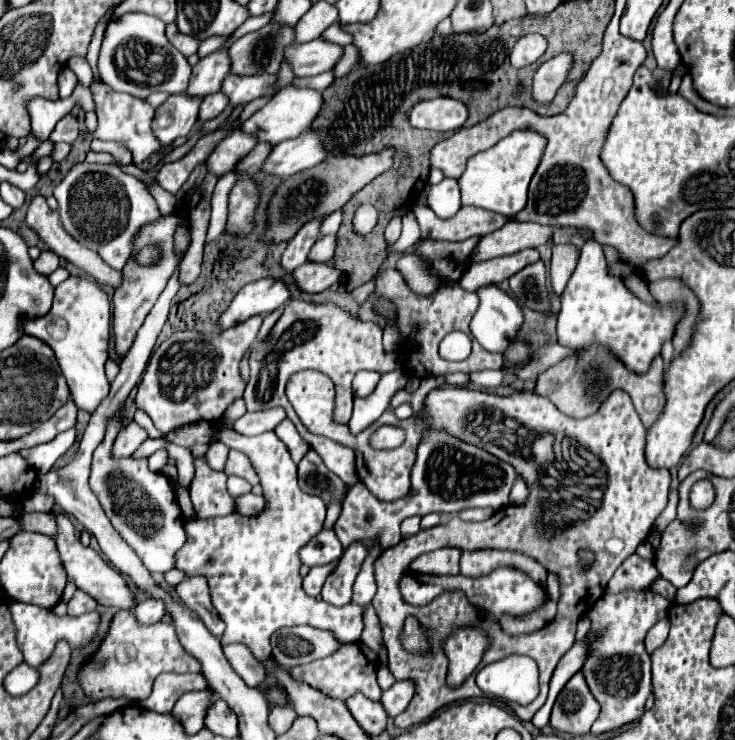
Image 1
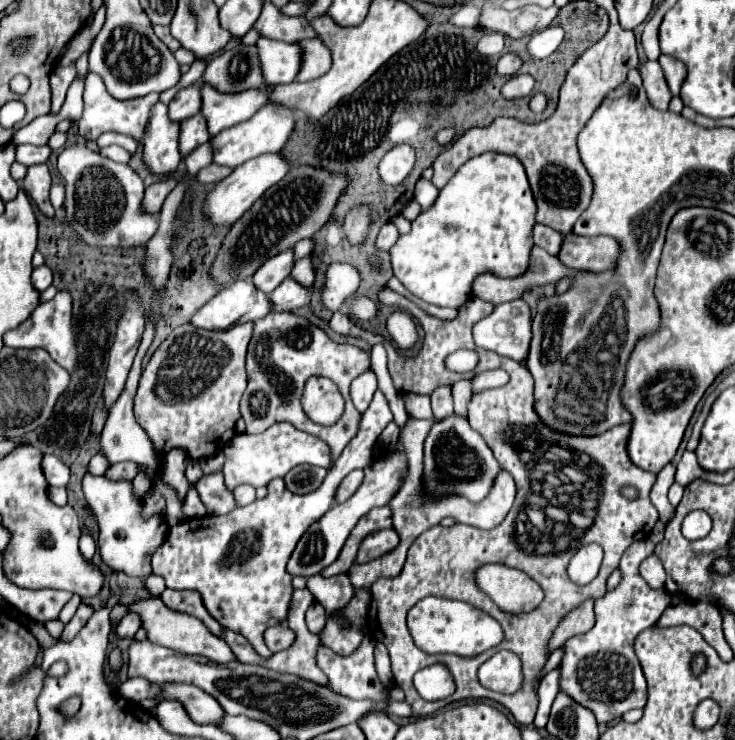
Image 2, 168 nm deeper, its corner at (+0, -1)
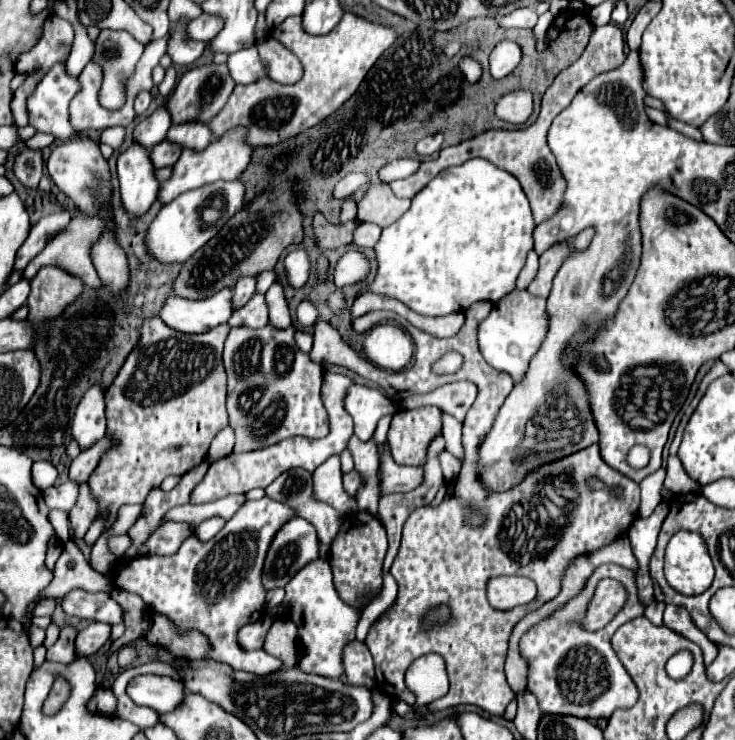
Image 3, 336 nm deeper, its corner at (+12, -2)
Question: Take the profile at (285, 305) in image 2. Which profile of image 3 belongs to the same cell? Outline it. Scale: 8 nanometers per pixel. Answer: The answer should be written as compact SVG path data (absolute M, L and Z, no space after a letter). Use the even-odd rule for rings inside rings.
M254 295L242 309L238 309L230 321L232 327L238 325L248 325L248 327L264 327L268 325L268 303L266 303L266 295Z

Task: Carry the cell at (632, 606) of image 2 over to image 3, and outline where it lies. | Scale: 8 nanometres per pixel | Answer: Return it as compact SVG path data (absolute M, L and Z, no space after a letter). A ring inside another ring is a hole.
M608 563L596 569L596 573L588 579L588 585L576 599L572 599L566 607L556 611L556 615L552 615L550 619L544 619L542 623L534 625L522 637L520 651L522 657L528 661L528 691L536 695L540 709L544 713L600 719L610 717L616 709L632 707L638 701L638 689L630 679L630 675L626 673L620 659L616 657L610 639L620 625L644 615L644 609L646 607L640 603L636 593L636 575L630 569ZM606 577L624 583L624 587L628 589L628 603L604 629L586 631L582 627L582 619L586 615L590 599L594 597L598 581Z

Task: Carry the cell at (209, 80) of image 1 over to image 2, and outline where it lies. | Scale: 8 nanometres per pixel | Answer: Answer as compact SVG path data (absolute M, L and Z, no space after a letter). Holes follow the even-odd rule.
M192 84L184 90L180 90L172 102L168 104L168 116L172 122L184 122L188 116L194 116L200 110L200 86L202 84Z

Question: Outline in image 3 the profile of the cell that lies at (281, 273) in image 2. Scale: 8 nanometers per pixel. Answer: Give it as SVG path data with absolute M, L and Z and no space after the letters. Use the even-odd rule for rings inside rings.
M240 277L240 281L234 285L234 309L246 305L254 293L256 293L256 277Z

